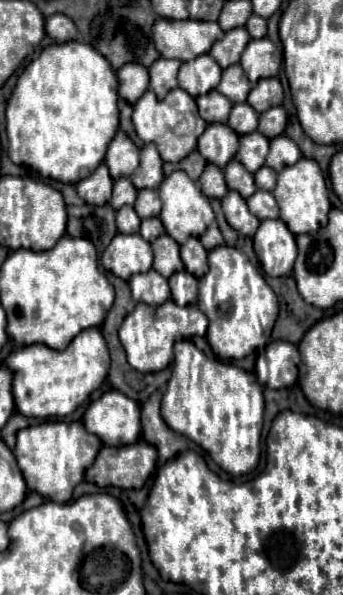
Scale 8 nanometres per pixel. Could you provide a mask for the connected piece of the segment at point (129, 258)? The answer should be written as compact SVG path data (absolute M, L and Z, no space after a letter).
M117 234L101 256L103 268L129 280L137 272L147 272L153 264L151 246L139 234Z

